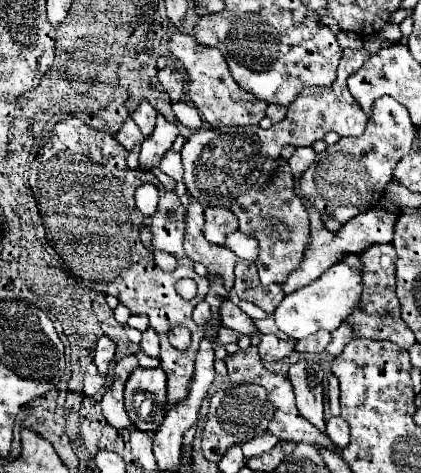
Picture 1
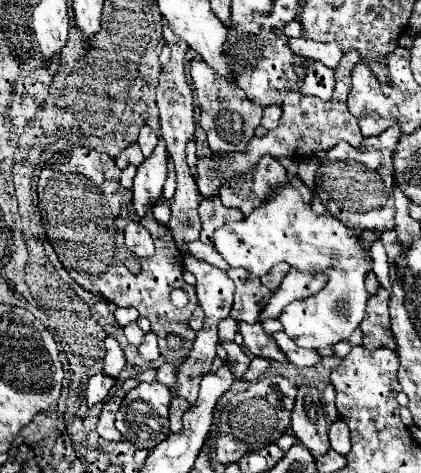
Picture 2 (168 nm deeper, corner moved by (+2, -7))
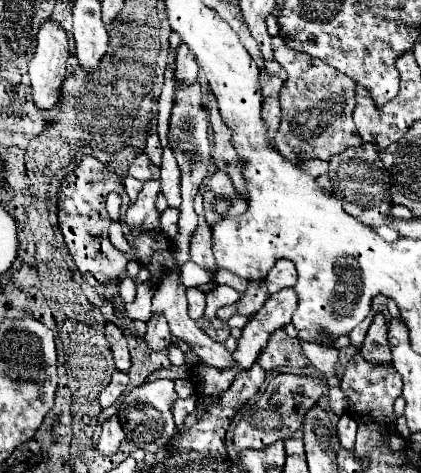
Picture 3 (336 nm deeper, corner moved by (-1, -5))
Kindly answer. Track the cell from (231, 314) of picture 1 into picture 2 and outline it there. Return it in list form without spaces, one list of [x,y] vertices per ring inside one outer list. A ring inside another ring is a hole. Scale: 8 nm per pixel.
[[[255,322],[255,324],[239,324],[239,332],[243,334],[245,344],[249,346],[249,352],[253,356],[261,356],[261,358],[277,360],[277,362],[287,362],[287,356],[281,352],[281,348],[273,340],[273,336],[263,332],[259,322]]]

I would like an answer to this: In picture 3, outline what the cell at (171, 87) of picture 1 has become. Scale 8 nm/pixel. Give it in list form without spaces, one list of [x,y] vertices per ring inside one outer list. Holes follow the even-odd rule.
[[[182,42],[176,50],[176,70],[174,70],[174,82],[176,88],[180,90],[180,86],[190,86],[196,82],[196,72],[198,72],[198,62],[194,58],[194,54],[188,50],[188,46]]]

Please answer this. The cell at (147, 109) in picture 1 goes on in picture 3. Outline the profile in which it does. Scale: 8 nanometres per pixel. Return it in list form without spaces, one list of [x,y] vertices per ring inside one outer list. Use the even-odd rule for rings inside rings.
[[[150,134],[150,136],[148,136],[144,152],[146,152],[146,156],[148,156],[156,166],[160,166],[160,160],[162,160],[162,148],[160,148],[158,134]]]

